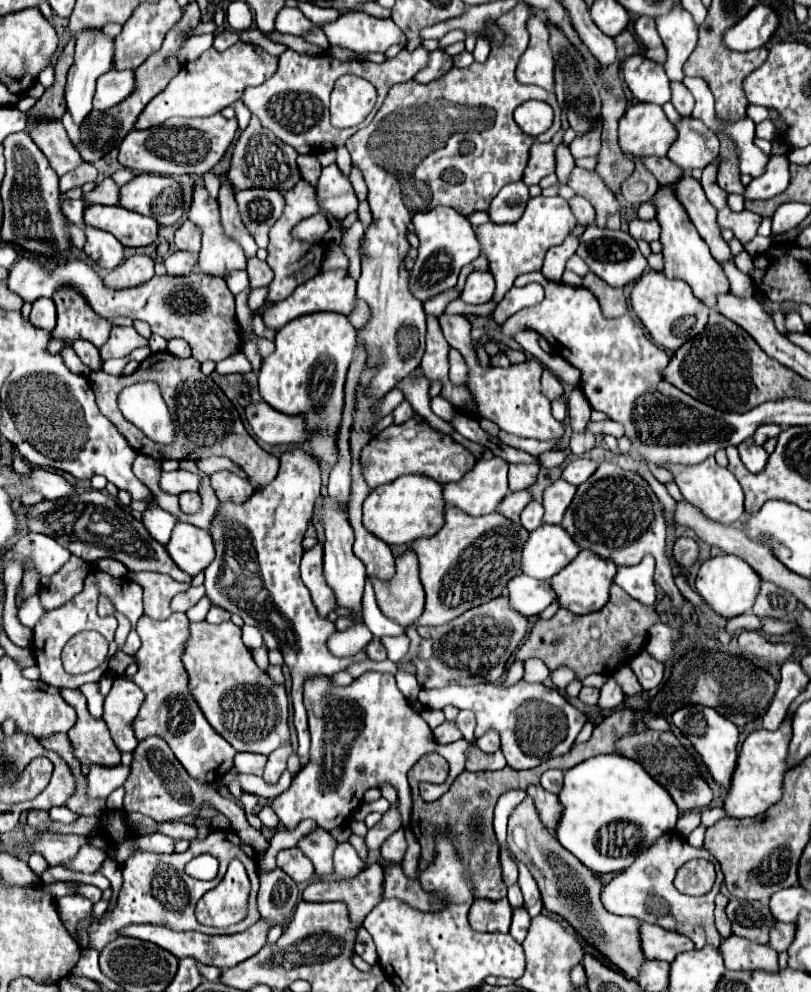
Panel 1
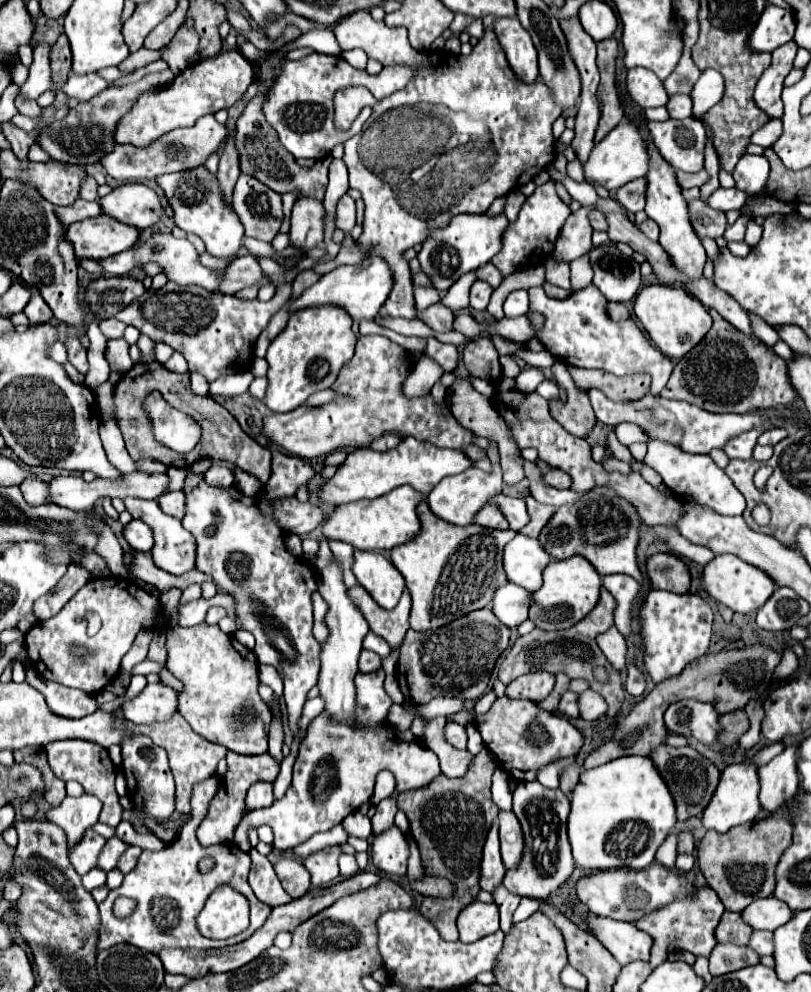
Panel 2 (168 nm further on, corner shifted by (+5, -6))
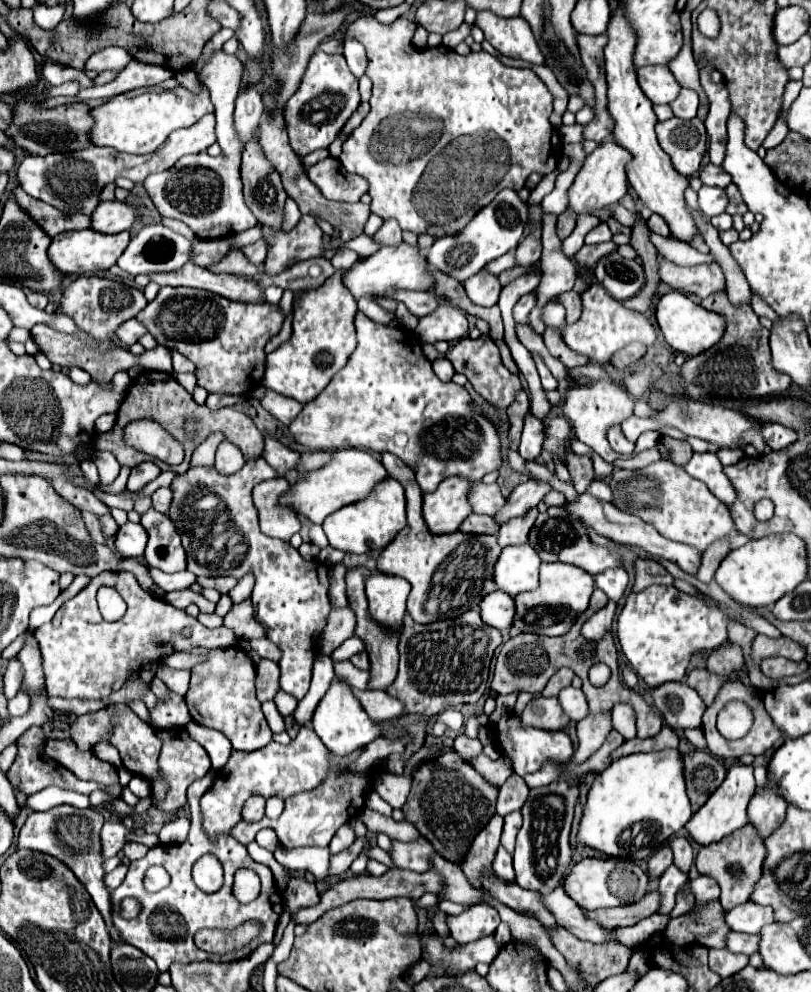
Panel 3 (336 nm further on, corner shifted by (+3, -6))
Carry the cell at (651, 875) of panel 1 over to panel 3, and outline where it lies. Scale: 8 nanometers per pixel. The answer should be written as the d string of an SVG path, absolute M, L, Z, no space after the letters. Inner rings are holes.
M585 857L579 863L575 863L569 871L569 875L563 881L565 893L583 909L595 911L603 907L619 907L627 903L635 903L643 899L647 891L647 873L631 863L631 861L621 861L617 857Z

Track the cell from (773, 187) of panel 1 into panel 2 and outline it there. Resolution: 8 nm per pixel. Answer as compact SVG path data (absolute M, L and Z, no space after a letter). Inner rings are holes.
M719 187L719 189L707 199L707 203L709 203L713 209L719 209L719 211L731 211L731 209L741 209L747 199L749 199L749 195L745 195L745 193L739 191L739 189L723 189L723 187Z

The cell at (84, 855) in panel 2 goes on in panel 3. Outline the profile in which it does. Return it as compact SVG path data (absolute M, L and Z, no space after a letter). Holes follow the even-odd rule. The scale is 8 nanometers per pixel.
M117 821L117 823L105 823L103 831L101 831L103 857L109 859L109 857L117 855L123 849L123 845L127 843L127 835L129 835L129 829L121 821Z

